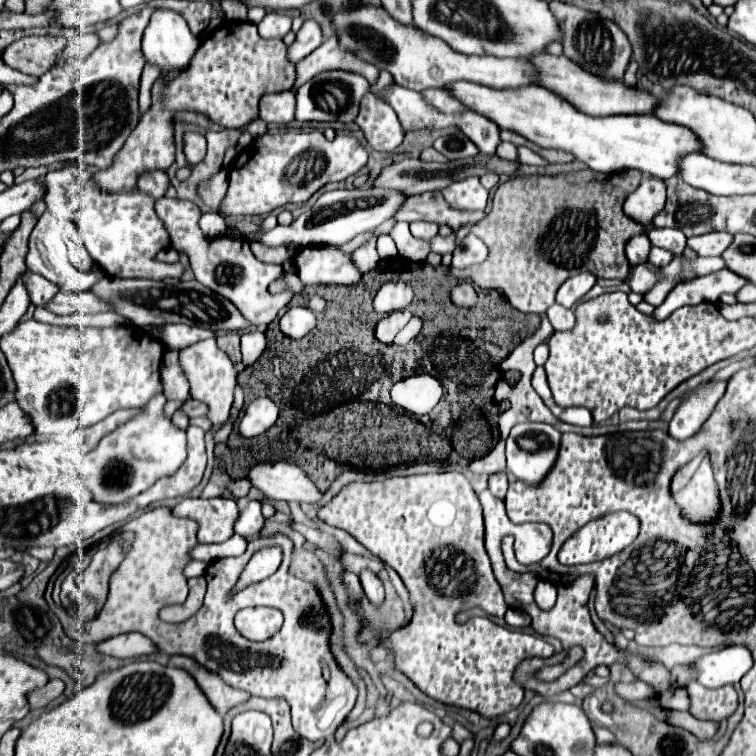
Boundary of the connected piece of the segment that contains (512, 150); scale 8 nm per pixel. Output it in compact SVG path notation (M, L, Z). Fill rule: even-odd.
M501 142L497 146L497 156L503 160L511 160L511 162L517 162L517 158L519 158L515 144L509 144L509 142Z

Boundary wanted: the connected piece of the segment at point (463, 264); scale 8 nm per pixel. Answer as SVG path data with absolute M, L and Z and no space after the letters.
M467 234L461 244L453 252L453 268L467 268L471 264L481 264L487 258L487 246L475 238L473 234Z

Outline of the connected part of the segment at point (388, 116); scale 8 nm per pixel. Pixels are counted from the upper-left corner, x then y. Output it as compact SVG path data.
M367 94L359 106L357 126L361 128L367 144L381 152L395 150L403 140L395 110L373 94Z

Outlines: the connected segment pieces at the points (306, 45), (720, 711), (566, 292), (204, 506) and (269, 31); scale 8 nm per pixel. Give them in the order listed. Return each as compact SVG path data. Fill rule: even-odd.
M305 20L301 30L297 32L295 42L289 46L289 58L287 60L293 60L293 64L297 64L305 56L309 56L315 48L319 48L321 42L323 42L323 34L321 34L319 24L315 20Z
M689 680L685 686L687 696L691 700L689 712L699 720L709 722L723 722L727 720L737 708L737 694L733 686L723 686L717 690L703 688L699 682Z
M581 272L575 274L571 280L565 280L557 292L557 304L565 308L573 308L593 286L595 286L595 276L591 272Z
M185 498L173 508L173 512L199 524L197 538L201 544L229 540L235 534L235 516L239 516L235 500L227 498Z
M267 12L257 28L263 38L283 38L291 30L291 18L285 12Z

